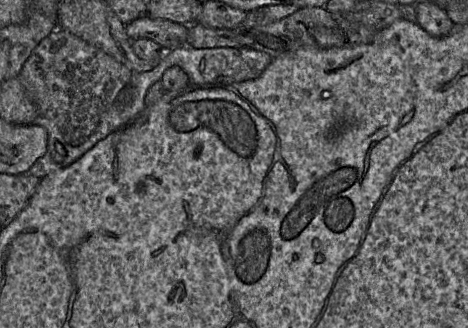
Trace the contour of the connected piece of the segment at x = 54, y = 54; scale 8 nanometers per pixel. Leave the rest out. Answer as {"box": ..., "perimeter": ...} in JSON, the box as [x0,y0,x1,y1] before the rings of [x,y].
{"box":[17,29,133,146],"perimeter":[[[56,29],[33,50],[17,78],[37,107],[39,116],[53,121],[69,145],[79,146],[94,132],[101,115],[116,102],[122,89],[131,84],[133,74],[130,69],[100,48],[68,31]]]}

